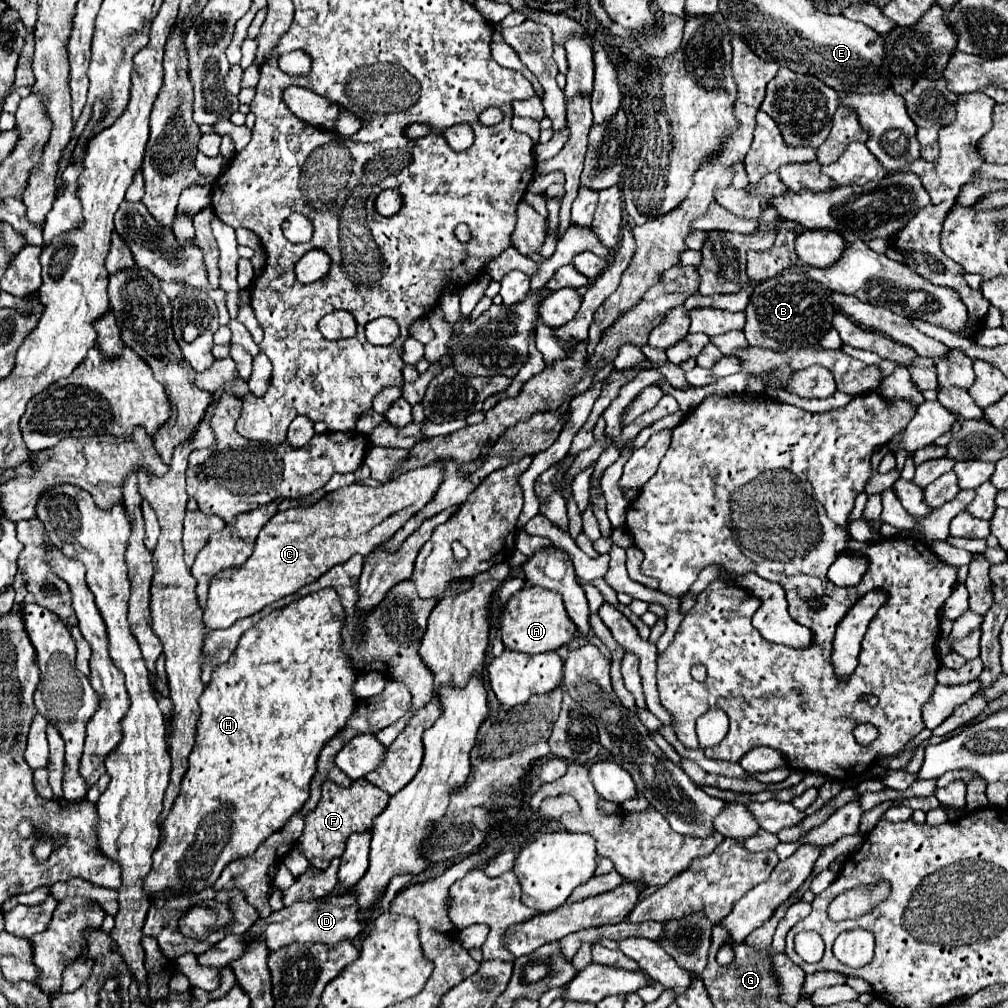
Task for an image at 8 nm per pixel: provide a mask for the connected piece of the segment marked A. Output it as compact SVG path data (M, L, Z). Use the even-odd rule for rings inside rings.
M525 586L509 598L505 614L499 622L499 632L505 648L523 654L541 654L569 644L569 640L575 636L575 624L567 616L559 594L539 586Z

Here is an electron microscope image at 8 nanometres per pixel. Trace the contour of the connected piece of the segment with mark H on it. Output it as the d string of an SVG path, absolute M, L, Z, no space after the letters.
M329 588L319 590L313 594L307 594L305 598L291 602L285 608L277 608L269 616L261 618L259 624L255 624L255 628L251 628L251 630L247 630L247 634L243 634L243 638L239 640L231 658L227 662L215 666L215 670L211 674L211 682L205 686L205 692L199 698L201 716L197 722L195 746L193 746L193 752L189 754L189 768L181 782L181 792L175 798L171 812L167 814L167 818L161 824L163 840L159 842L157 852L153 854L153 868L147 874L147 880L143 880L143 888L147 890L149 898L153 898L155 894L161 894L161 892L173 892L173 894L181 896L187 892L201 892L201 890L213 886L229 862L251 856L265 838L269 838L273 832L281 830L285 826L285 822L293 814L297 814L299 808L305 804L305 800L309 798L309 784L315 774L315 762L317 762L319 750L327 744L327 740L331 740L345 726L347 718L353 714L355 704L357 704L357 698L351 692L351 688L357 680L357 672L353 670L353 662L341 650L341 628L343 628L343 606L339 604L339 596L335 594L335 590L329 590Z

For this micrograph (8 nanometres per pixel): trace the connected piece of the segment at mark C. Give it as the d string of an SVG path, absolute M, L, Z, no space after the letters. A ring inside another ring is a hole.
M441 462L415 468L397 480L377 488L349 484L325 494L311 506L297 506L277 512L259 532L253 554L241 564L221 570L209 584L207 604L203 608L205 628L219 630L233 622L257 614L267 604L295 594L305 584L319 580L333 566L347 562L353 554L367 556L385 544L413 514L417 514L435 496L443 480Z

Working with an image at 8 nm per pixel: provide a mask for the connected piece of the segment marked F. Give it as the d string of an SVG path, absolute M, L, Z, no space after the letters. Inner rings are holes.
M365 778L355 780L349 788L339 788L335 782L325 782L321 800L317 808L305 816L305 830L299 836L297 848L305 854L309 864L315 868L327 868L331 858L341 856L345 850L345 842L353 832L367 832L373 826L373 820L387 808L389 794L369 784Z

